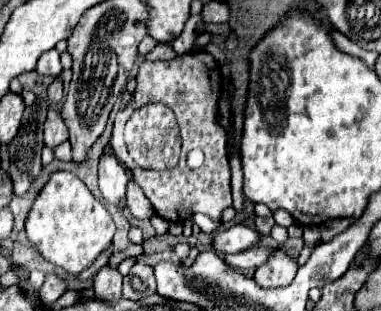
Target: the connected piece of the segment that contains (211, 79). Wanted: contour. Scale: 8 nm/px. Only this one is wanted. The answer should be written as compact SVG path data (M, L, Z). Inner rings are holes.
M190 51L184 55L178 55L170 61L144 61L136 75L138 87L130 99L130 107L120 111L114 123L114 133L110 137L110 147L114 149L116 157L122 159L130 171L134 171L136 183L142 187L144 195L152 201L156 213L164 217L170 223L184 223L194 213L204 213L212 219L220 219L222 211L232 205L230 195L230 165L228 165L228 151L226 151L226 131L218 125L216 107L222 93L222 73L216 65L214 57L206 51ZM154 101L166 101L168 107L176 113L178 125L182 129L182 157L176 169L172 171L150 171L138 167L132 157L128 155L128 149L124 145L124 125L134 109L140 109ZM190 149L202 149L206 155L206 161L202 169L192 171L186 165L186 155Z

